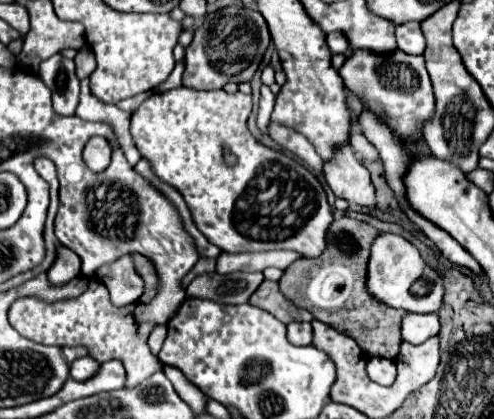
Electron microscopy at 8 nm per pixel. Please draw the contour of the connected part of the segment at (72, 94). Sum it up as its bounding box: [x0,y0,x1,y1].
[39,53,79,115]

